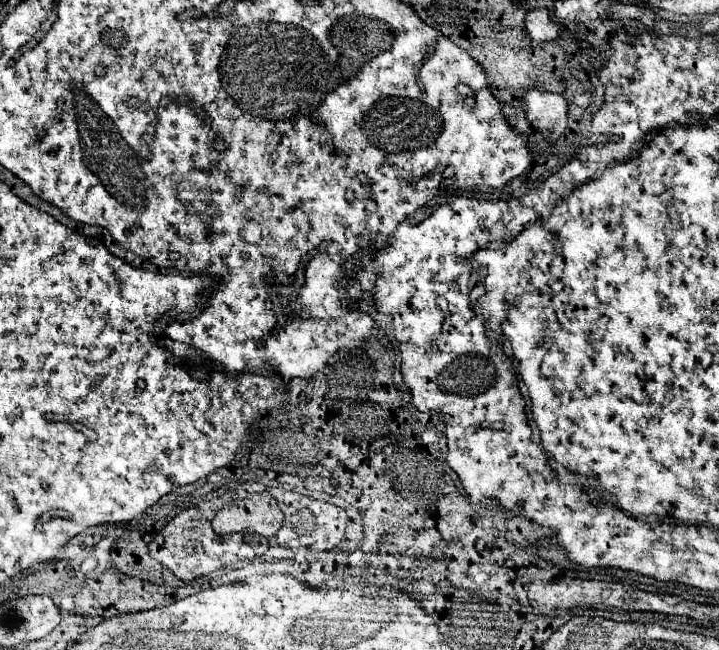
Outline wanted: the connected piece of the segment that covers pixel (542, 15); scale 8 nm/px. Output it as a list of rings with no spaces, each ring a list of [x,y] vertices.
[[[533,9],[527,13],[527,31],[535,41],[553,41],[557,37],[561,37],[561,33],[565,31],[563,25],[553,23],[549,17],[547,9]]]

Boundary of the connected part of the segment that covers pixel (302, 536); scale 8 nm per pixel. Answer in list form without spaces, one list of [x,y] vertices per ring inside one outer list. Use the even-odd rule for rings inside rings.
[[[263,487],[273,495],[273,499],[279,503],[285,523],[283,529],[275,535],[275,541],[281,547],[311,547],[311,549],[335,549],[345,533],[345,513],[337,505],[329,505],[325,501],[315,501],[311,497],[305,497],[295,491],[283,491],[273,487]]]

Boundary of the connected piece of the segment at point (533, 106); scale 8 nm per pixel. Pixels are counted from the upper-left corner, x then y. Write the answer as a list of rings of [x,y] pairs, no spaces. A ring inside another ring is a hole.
[[[531,89],[525,93],[527,119],[533,129],[541,131],[545,139],[557,139],[567,127],[567,109],[569,103],[563,95],[551,91]]]

